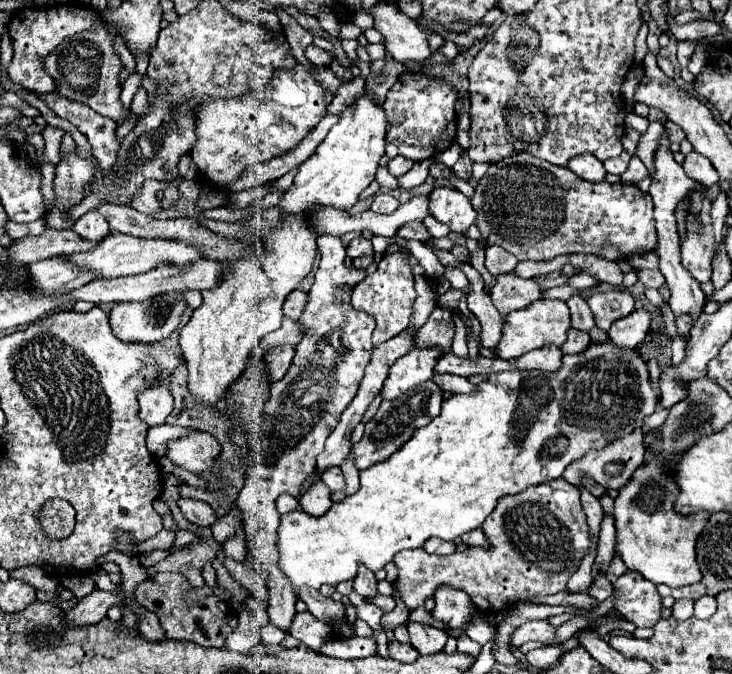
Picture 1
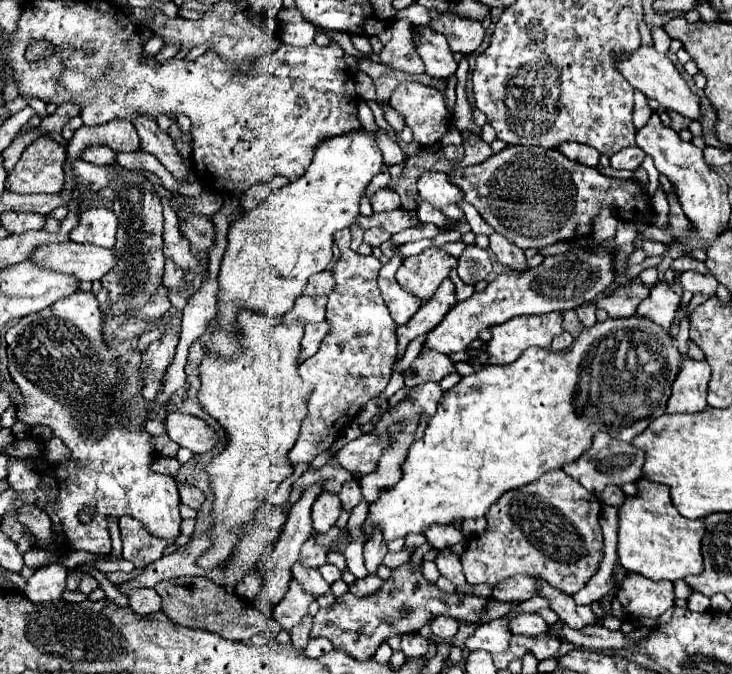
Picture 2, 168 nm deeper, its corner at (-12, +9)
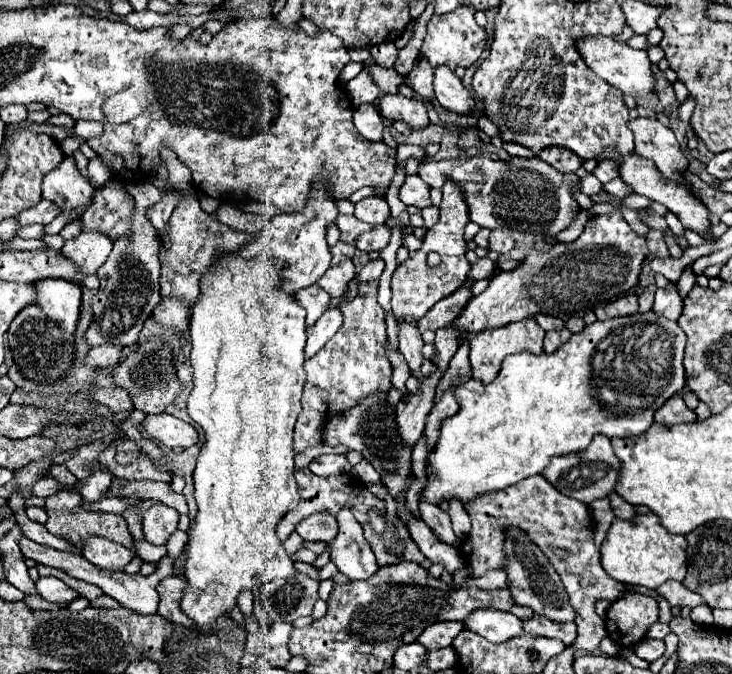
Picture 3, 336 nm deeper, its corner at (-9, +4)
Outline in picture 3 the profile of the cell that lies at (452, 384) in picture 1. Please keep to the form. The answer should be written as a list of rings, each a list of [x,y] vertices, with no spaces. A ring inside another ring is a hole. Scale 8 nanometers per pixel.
[[[399,321],[401,331],[399,331],[399,351],[403,353],[405,361],[413,371],[419,371],[423,365],[423,339],[417,329],[417,323],[403,323]]]

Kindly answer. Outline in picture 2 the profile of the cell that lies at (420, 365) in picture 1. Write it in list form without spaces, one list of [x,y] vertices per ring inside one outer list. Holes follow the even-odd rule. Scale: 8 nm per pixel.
[[[580,238],[574,242],[570,252],[546,256],[538,268],[526,270],[524,274],[516,274],[516,270],[504,270],[496,276],[488,286],[480,292],[474,292],[468,300],[458,302],[444,320],[428,332],[424,342],[426,348],[434,348],[442,354],[452,354],[466,350],[472,340],[478,338],[478,332],[484,328],[492,328],[516,316],[532,316],[532,314],[546,314],[546,312],[562,312],[572,310],[584,304],[594,302],[612,282],[614,282],[614,240],[588,240]],[[596,248],[610,248],[606,256],[596,256],[592,250]]]

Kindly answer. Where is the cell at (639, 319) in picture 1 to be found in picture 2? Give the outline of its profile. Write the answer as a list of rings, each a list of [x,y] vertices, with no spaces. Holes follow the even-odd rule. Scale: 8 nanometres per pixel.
[[[662,280],[650,290],[650,296],[644,302],[640,302],[638,314],[650,318],[662,328],[670,328],[680,302],[682,302],[682,296],[674,292],[666,280]]]

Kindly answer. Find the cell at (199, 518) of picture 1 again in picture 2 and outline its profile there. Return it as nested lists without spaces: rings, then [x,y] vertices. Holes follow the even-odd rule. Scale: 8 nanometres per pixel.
[[[178,484],[178,494],[180,494],[180,502],[194,510],[198,510],[200,504],[204,502],[204,494],[196,486],[190,486],[190,484]]]

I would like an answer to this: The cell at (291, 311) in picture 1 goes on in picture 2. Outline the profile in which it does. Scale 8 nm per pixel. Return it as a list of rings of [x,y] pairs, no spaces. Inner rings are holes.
[[[322,270],[320,274],[314,274],[306,286],[304,294],[314,294],[314,296],[322,296],[322,294],[330,294],[336,286],[336,280],[332,280],[332,270]]]

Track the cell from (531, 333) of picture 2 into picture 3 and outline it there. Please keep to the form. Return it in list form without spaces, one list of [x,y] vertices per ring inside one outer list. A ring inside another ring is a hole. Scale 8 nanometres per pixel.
[[[525,319],[521,323],[509,323],[509,327],[501,327],[497,331],[483,331],[481,335],[475,335],[469,341],[469,345],[471,345],[469,361],[473,367],[473,379],[481,379],[483,383],[493,381],[501,371],[501,361],[511,353],[529,351],[533,355],[541,355],[543,353],[543,337],[545,337],[545,331],[539,327],[539,323],[535,319]]]

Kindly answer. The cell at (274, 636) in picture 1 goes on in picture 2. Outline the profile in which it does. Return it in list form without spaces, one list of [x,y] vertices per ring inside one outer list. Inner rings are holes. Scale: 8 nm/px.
[[[290,580],[288,592],[274,608],[274,618],[284,630],[290,630],[304,618],[304,614],[308,614],[310,602],[312,602],[312,594],[304,592],[304,588],[296,580]]]

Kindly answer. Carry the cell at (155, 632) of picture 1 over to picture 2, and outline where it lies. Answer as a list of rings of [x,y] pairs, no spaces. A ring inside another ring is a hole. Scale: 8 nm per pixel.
[[[136,588],[136,590],[126,592],[126,596],[128,596],[130,608],[140,616],[160,612],[160,608],[162,608],[162,598],[158,596],[158,592],[154,588]]]

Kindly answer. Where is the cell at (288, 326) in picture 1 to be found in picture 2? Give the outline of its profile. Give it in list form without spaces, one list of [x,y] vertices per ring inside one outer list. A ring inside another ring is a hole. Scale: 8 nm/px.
[[[302,294],[300,298],[296,298],[294,308],[288,314],[284,314],[284,322],[294,322],[298,318],[302,318],[304,322],[322,322],[326,314],[326,300],[326,296]]]

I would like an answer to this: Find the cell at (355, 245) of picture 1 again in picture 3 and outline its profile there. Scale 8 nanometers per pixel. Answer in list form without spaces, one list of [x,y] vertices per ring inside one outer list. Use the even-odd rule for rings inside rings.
[[[377,225],[373,231],[359,235],[355,247],[361,249],[361,251],[365,251],[365,253],[369,253],[369,251],[379,251],[379,249],[383,249],[383,247],[389,243],[389,237],[391,237],[389,227]]]

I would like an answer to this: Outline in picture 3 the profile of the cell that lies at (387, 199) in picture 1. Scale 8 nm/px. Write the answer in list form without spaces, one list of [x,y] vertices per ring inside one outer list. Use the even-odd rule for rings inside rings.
[[[367,197],[363,201],[359,201],[355,205],[355,217],[365,221],[365,223],[373,223],[373,225],[385,225],[385,221],[389,219],[391,211],[385,199],[381,197]]]

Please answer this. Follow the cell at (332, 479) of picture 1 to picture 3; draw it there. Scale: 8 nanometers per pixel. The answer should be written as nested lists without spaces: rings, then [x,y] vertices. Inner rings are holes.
[[[349,507],[337,513],[339,533],[331,543],[331,561],[349,579],[369,579],[379,569],[369,543],[363,537],[363,527],[357,523]]]

